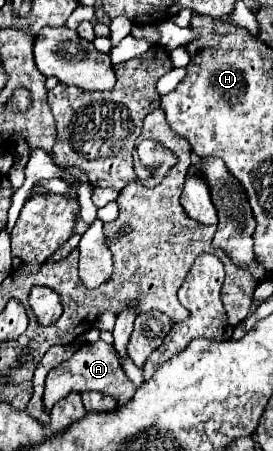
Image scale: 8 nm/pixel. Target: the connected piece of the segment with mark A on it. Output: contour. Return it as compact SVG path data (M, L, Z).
M97 340L93 344L83 344L69 360L61 362L47 374L45 396L43 396L45 408L51 410L53 404L63 396L67 396L69 392L85 392L85 390L97 390L101 394L109 394L117 400L117 404L127 404L135 392L135 384L123 372L115 348L111 344L105 344L103 340Z

